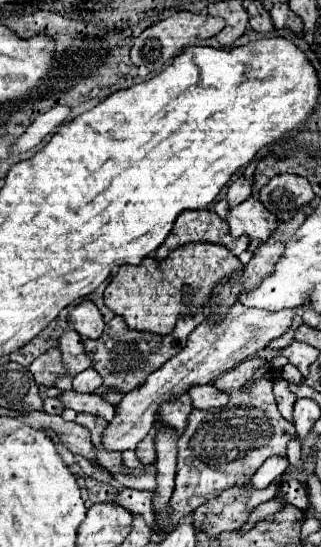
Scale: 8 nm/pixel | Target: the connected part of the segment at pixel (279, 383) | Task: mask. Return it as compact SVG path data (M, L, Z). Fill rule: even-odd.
M274 371L272 383L274 383L274 395L276 395L276 403L278 403L278 409L280 409L282 417L292 421L292 407L296 403L296 395L290 391L288 381L280 377L280 371Z

